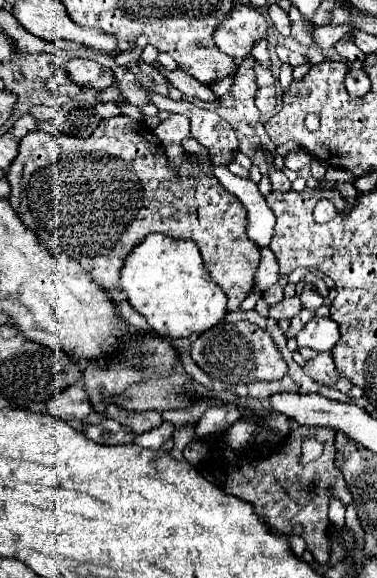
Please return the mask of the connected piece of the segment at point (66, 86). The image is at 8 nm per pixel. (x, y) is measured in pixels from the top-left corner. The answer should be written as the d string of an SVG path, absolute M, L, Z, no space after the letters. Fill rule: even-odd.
M66 69L56 71L56 73L48 79L46 87L50 89L52 95L68 95L68 97L76 97L76 95L80 95L80 93L84 91L82 85L76 85L76 83L68 77Z

